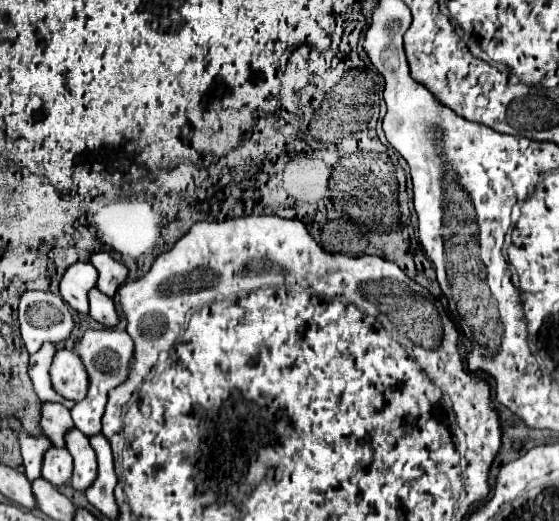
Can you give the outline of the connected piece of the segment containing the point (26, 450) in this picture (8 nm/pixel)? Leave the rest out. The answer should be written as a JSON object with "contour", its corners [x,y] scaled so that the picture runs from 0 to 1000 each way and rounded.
{"contour":[[[43,825],[32,833],[32,848],[36,848],[39,879],[43,879],[47,914],[50,914],[50,921],[64,921],[72,914],[75,875],[93,856],[93,848],[86,841],[57,841],[57,833],[50,833]]]}

